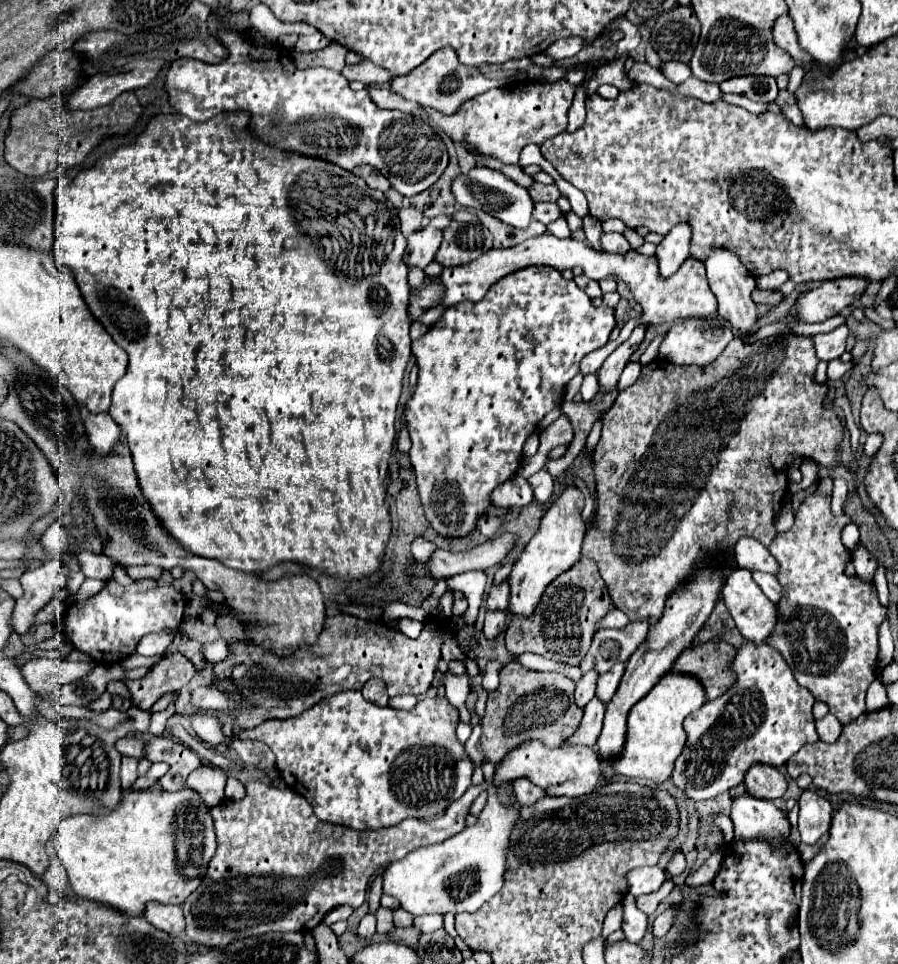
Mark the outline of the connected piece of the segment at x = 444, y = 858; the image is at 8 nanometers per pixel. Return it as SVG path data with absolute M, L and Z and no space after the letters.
M484 759L482 771L488 783L488 801L478 815L478 821L442 843L410 851L404 859L398 859L384 871L384 893L396 897L404 911L412 915L476 911L502 889L508 835L516 823L518 807L506 807L498 801L497 788L493 784L495 765Z

